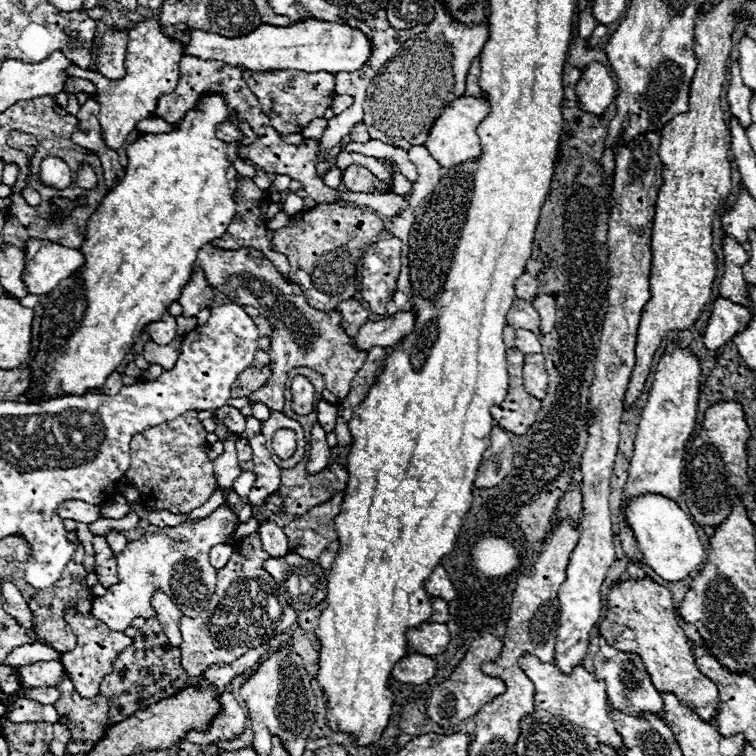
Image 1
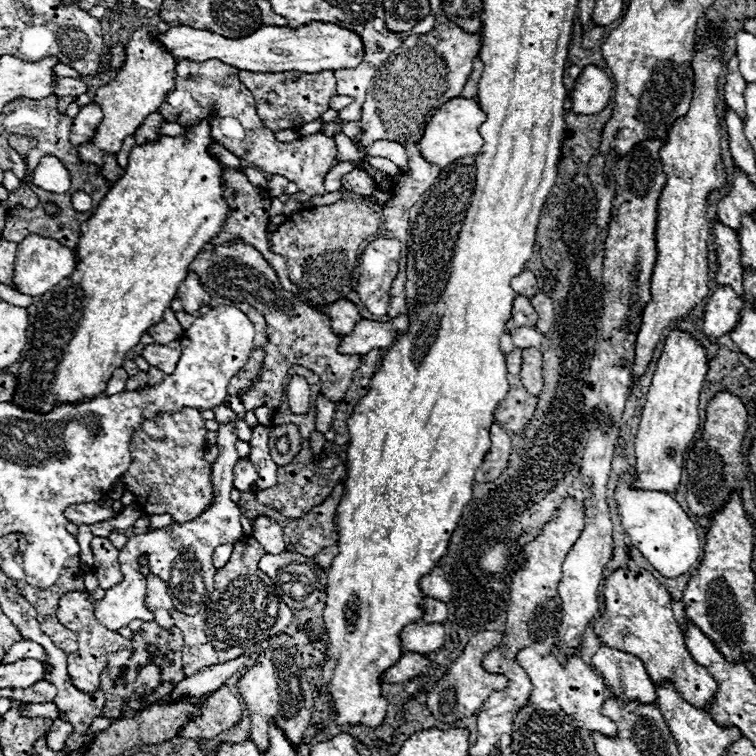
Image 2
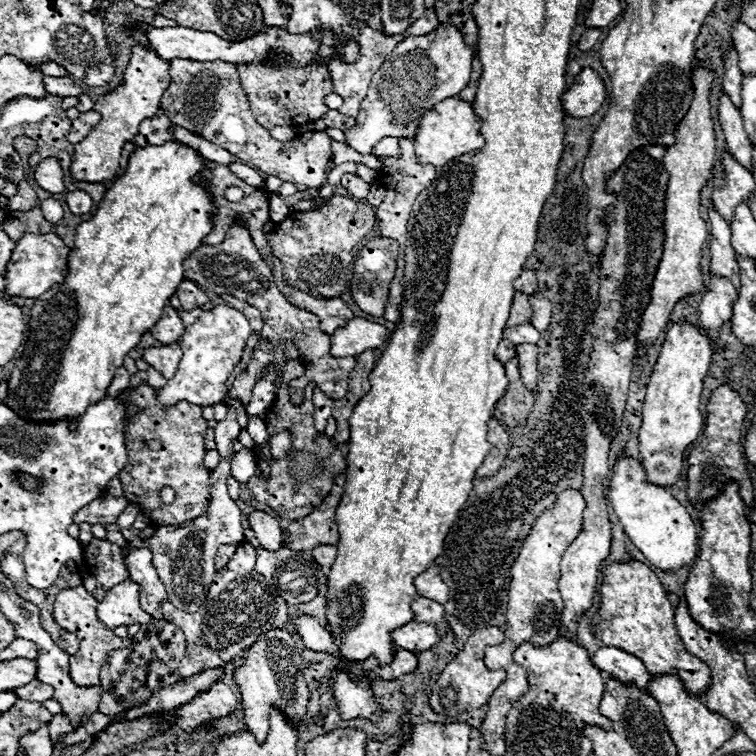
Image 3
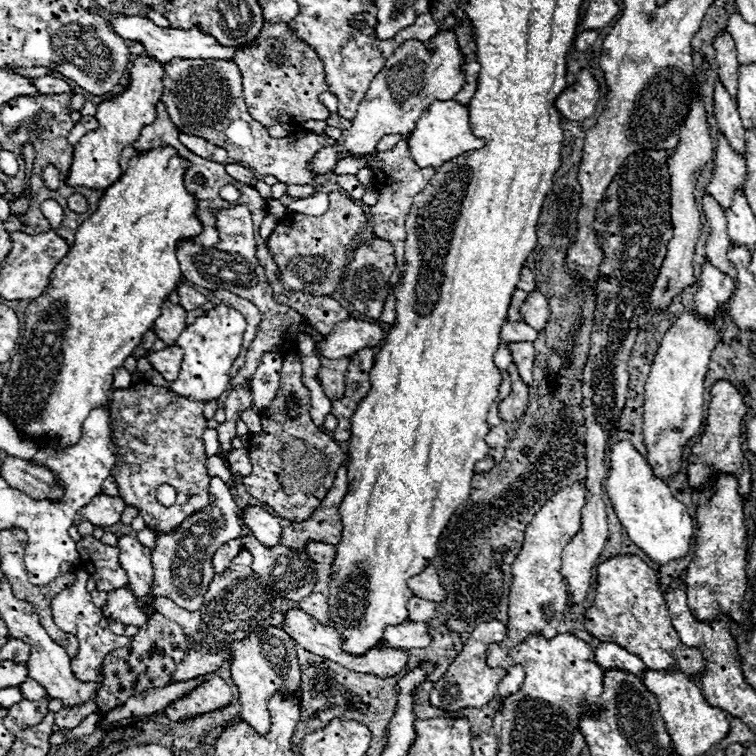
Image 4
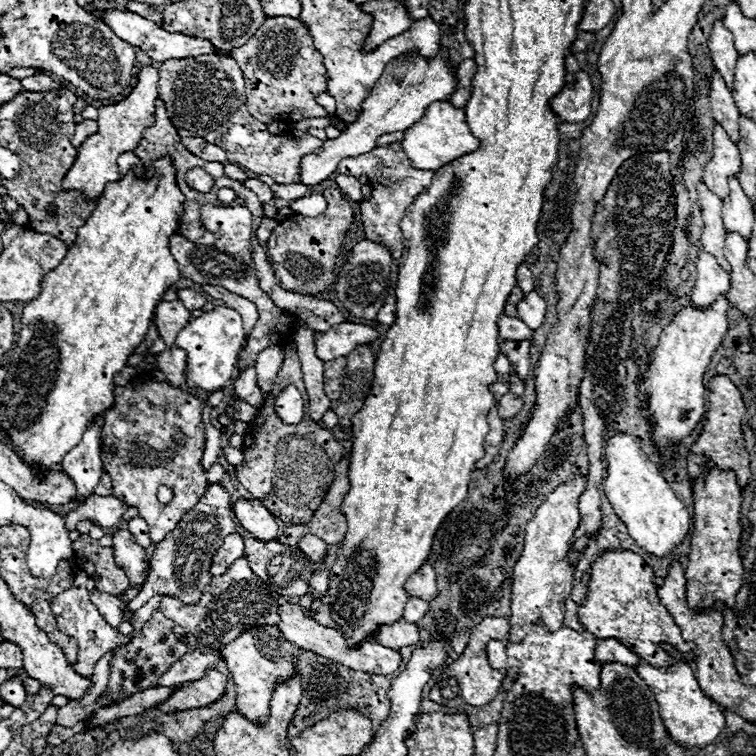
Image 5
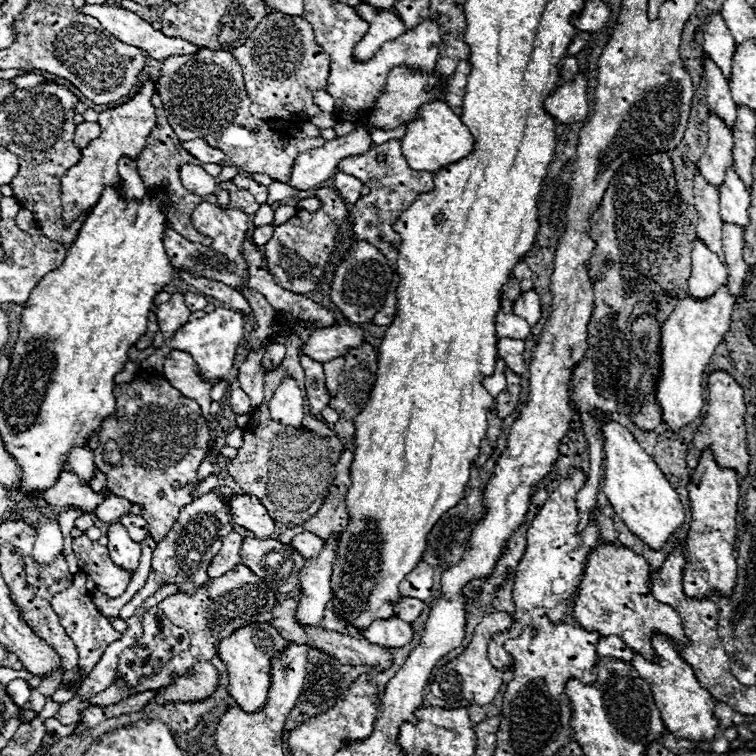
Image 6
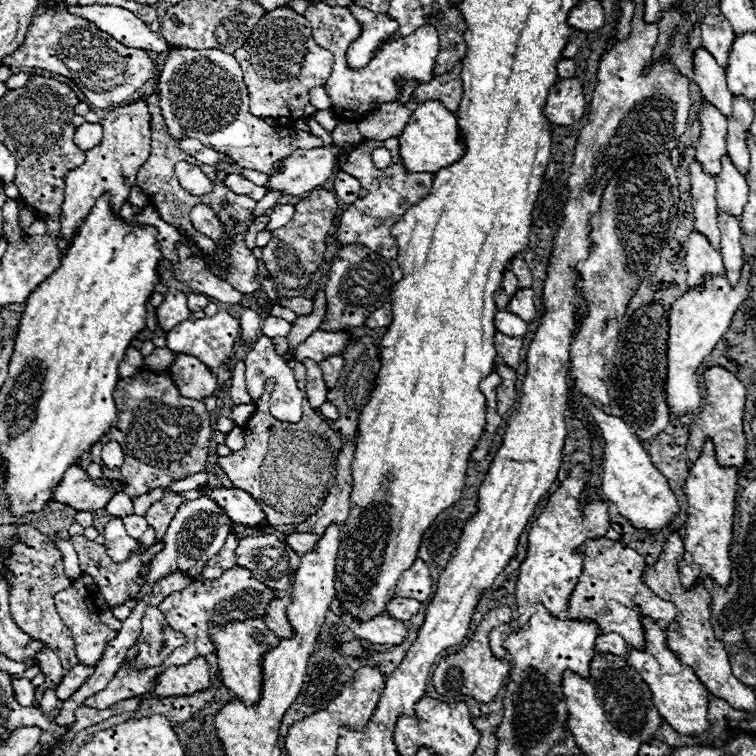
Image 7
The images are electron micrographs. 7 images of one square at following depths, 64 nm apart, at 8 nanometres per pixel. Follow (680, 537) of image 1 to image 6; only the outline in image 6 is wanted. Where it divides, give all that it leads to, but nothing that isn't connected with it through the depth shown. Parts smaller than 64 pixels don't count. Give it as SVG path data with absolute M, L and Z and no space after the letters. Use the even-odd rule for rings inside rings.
M604 422L602 432L605 438L602 492L634 536L638 536L652 550L662 550L670 536L680 530L686 520L684 504L680 502L678 494L674 492L662 470L640 448L628 428L618 422Z

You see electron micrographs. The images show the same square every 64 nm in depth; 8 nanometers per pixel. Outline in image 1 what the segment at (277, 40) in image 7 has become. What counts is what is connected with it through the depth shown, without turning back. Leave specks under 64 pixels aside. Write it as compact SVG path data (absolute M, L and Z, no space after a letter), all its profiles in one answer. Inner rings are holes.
M242 72L248 88L252 94L258 98L262 112L270 118L270 124L280 132L280 134L296 134L302 132L302 128L312 120L312 118L324 118L324 110L328 108L328 96L334 92L334 76L328 72Z

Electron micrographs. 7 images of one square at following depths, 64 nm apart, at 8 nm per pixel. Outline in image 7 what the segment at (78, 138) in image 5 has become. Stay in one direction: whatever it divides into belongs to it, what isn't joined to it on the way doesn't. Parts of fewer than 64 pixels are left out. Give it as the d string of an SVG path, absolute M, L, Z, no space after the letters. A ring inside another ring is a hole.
M84 122L82 126L76 128L76 144L80 144L80 148L90 150L94 148L98 142L102 140L102 126L96 122Z

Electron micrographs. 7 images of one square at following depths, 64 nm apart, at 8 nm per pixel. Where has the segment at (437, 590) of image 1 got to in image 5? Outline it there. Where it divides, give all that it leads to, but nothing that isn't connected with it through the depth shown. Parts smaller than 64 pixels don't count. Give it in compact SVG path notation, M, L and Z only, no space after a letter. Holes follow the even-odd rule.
M424 564L424 566L420 568L420 572L416 572L414 576L410 576L410 578L406 580L404 588L406 588L406 592L408 592L410 596L416 596L416 598L420 598L420 600L426 600L426 602L434 600L434 598L438 596L436 572L434 572L434 568L432 568L430 564Z

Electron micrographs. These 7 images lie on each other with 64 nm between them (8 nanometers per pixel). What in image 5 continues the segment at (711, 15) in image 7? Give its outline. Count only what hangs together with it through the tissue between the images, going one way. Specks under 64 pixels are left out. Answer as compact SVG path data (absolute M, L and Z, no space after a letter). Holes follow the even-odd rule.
M722 22L714 24L714 30L708 38L708 48L710 48L710 56L714 60L716 70L720 72L720 76L724 78L728 88L732 88L734 86L734 66L736 66L736 60L738 60L738 52L734 48L732 34L724 28Z

